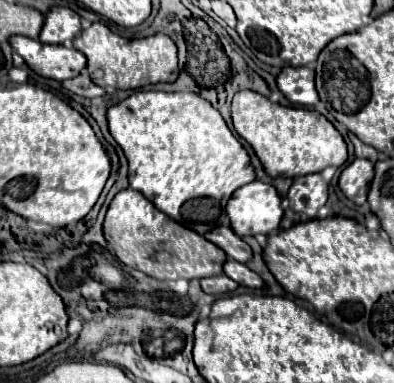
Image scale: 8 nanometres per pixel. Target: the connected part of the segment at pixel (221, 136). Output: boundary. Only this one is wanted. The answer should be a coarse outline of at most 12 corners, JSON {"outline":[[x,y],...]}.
{"outline":[[197,94],[107,110],[129,186],[205,234],[255,180]]}

